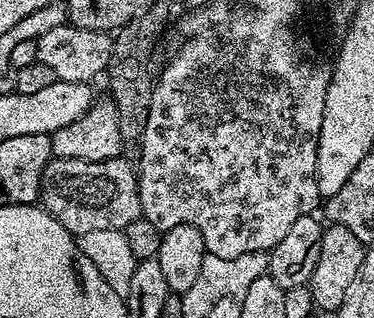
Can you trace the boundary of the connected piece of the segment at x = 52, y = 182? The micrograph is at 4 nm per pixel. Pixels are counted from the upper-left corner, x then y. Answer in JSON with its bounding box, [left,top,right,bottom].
[39,156,141,235]

